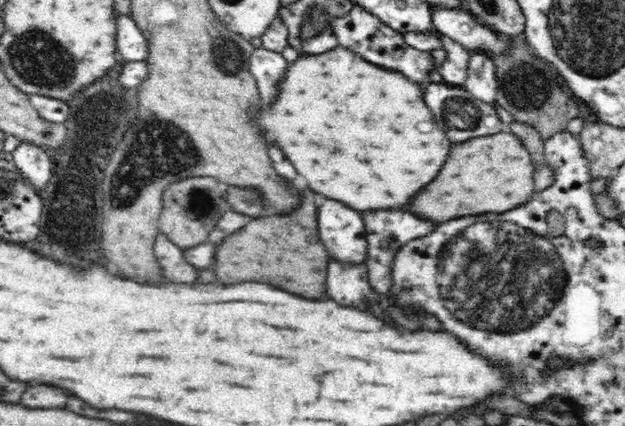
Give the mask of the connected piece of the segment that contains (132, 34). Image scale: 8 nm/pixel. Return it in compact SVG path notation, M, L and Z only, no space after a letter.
M131 16L116 18L116 51L127 61L142 61L146 56L146 37Z

